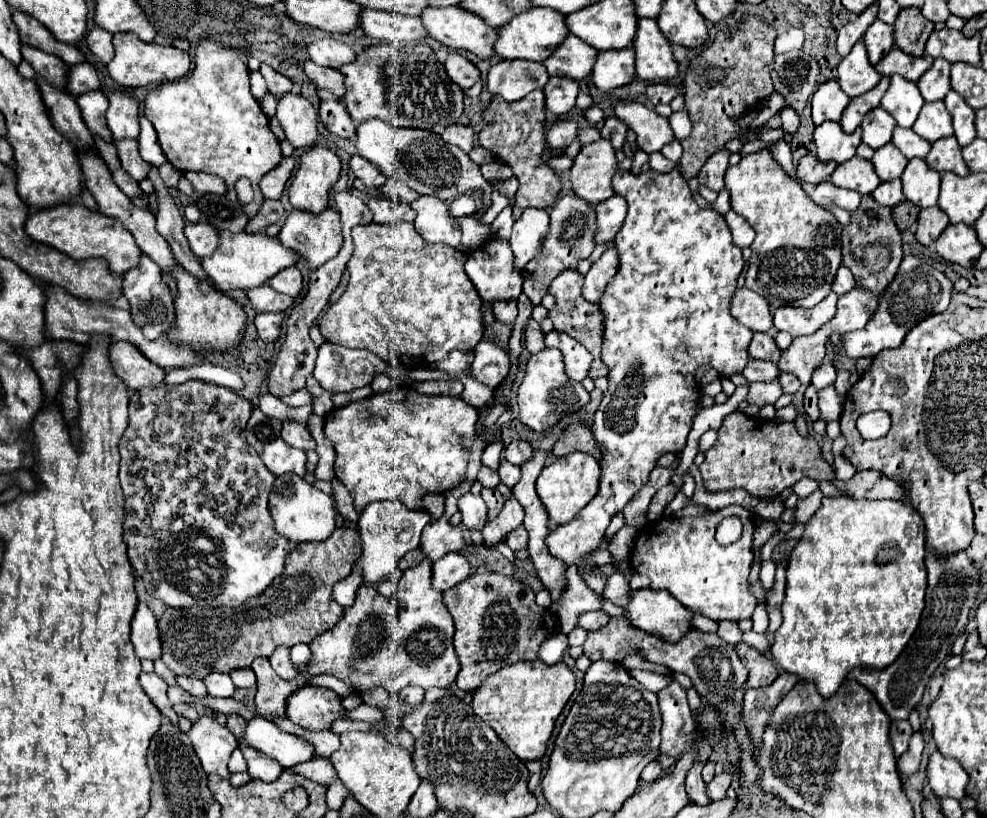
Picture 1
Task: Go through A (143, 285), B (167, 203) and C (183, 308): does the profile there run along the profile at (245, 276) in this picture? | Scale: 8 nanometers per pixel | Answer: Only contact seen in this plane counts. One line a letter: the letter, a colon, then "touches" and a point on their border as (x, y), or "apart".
A: apart
B: touches (202, 268)
C: touches (213, 286)

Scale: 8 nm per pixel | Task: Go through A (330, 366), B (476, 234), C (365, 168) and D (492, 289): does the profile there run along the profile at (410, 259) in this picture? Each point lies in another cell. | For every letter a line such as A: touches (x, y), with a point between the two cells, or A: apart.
A: touches (358, 348)
B: touches (437, 242)
C: apart
D: touches (475, 291)

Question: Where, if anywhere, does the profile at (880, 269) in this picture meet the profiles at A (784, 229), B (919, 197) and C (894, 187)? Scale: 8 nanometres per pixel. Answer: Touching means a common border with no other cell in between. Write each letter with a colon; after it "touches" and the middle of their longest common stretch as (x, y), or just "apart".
A: touches (841, 244)
B: apart
C: touches (878, 202)

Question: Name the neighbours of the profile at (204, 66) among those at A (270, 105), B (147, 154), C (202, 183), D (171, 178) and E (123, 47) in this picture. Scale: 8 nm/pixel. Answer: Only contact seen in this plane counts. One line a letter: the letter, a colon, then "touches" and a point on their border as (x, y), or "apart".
A: touches (262, 110)
B: touches (157, 137)
C: touches (212, 174)
D: touches (174, 167)
E: touches (169, 80)

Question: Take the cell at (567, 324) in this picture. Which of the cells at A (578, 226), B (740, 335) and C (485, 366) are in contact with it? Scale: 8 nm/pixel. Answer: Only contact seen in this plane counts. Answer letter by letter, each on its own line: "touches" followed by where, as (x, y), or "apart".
A: touches (558, 275)
B: touches (602, 339)
C: apart

